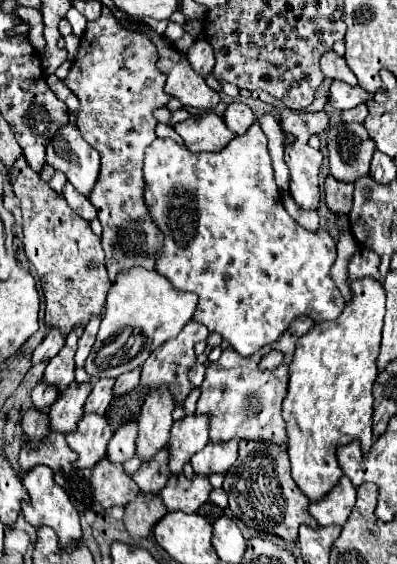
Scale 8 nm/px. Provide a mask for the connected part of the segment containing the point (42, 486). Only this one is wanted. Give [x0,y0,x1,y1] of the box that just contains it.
[22,466,82,548]

